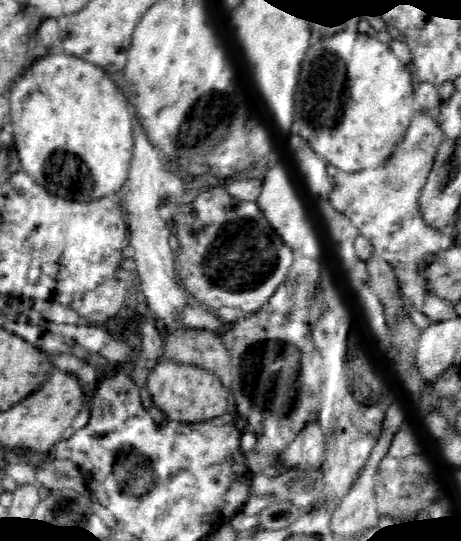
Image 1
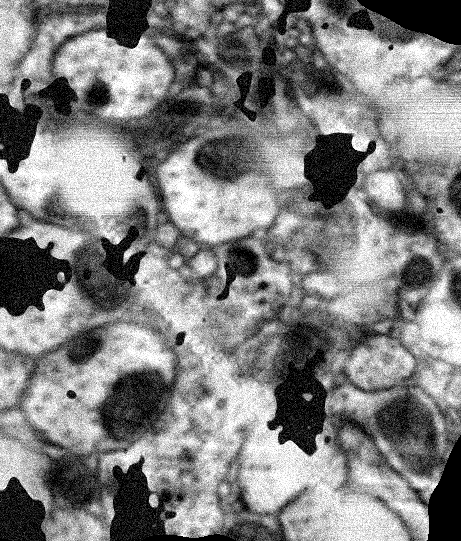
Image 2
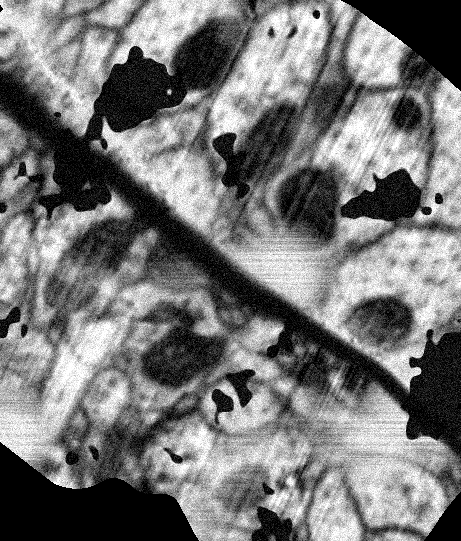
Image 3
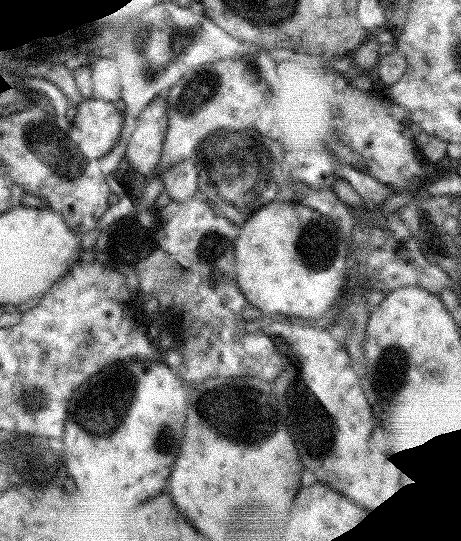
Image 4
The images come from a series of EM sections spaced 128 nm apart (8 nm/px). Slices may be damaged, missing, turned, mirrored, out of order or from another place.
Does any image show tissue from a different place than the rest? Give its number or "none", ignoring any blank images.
none

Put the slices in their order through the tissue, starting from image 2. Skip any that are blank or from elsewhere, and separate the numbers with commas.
2, 4, 3, 1

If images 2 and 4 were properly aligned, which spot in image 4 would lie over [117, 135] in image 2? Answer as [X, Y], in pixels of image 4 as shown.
[357, 347]

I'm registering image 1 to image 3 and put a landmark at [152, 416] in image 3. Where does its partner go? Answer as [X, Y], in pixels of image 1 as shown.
[252, 457]

